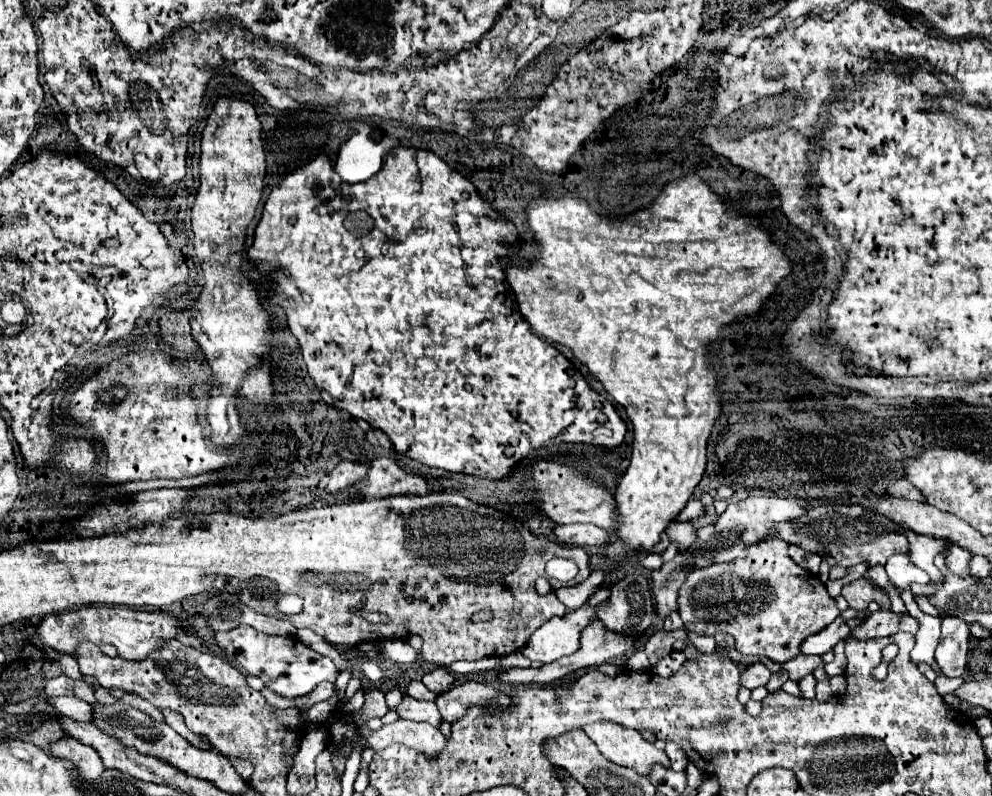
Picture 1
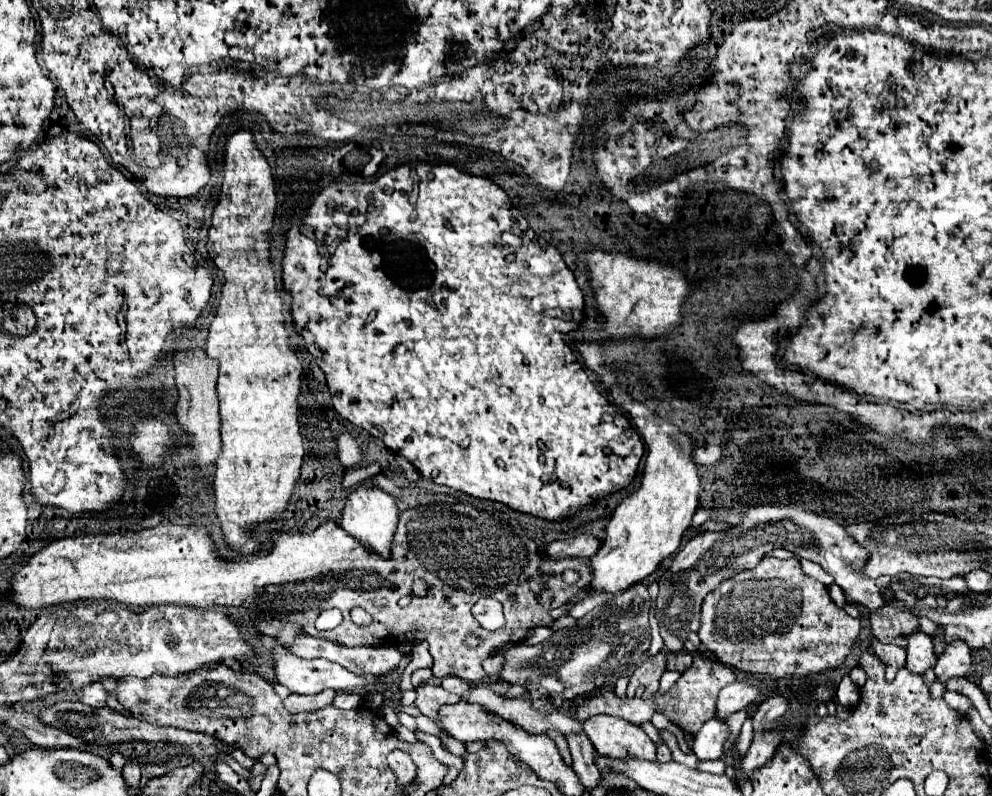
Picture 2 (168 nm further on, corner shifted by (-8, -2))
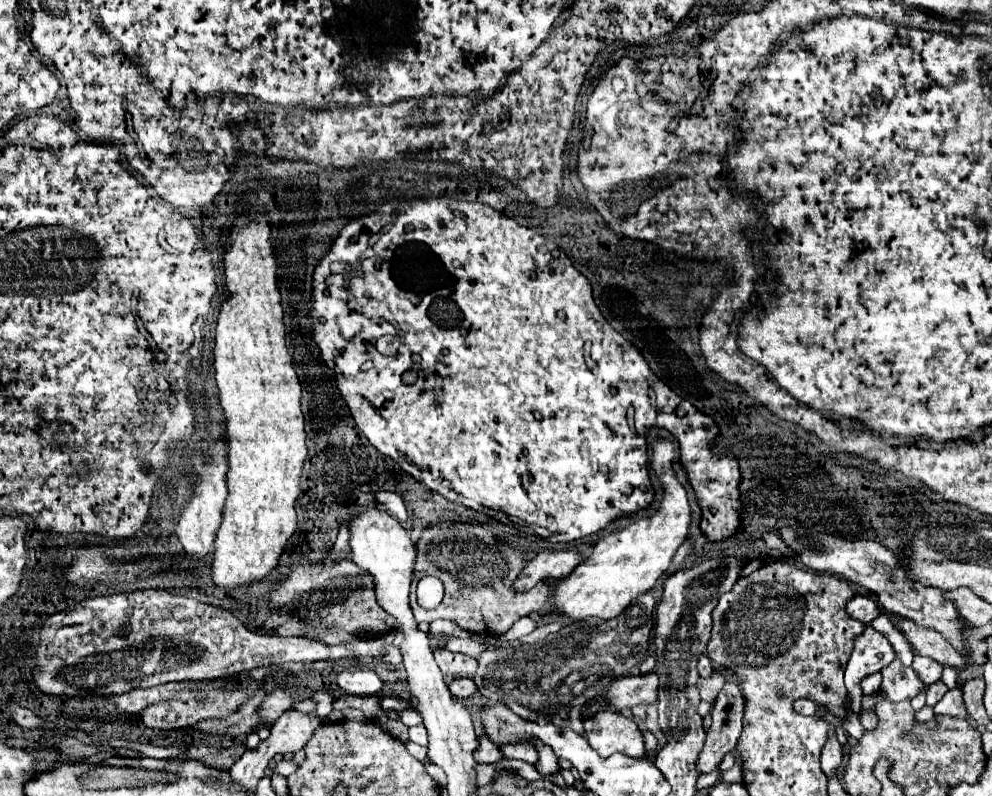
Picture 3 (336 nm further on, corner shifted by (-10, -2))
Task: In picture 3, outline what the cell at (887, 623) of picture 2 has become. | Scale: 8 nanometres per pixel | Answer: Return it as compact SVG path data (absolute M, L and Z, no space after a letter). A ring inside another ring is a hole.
M904 617L898 619L896 625L918 655L932 657L934 661L938 661L942 665L964 667L964 661L960 659L960 653L954 651L954 647L936 629L920 627L912 619L904 619Z

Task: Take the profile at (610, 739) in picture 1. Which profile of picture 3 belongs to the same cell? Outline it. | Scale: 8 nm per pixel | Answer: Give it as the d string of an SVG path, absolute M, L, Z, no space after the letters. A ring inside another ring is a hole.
M598 711L584 721L584 733L592 749L602 757L624 753L628 757L644 757L644 735L636 721L624 713Z

